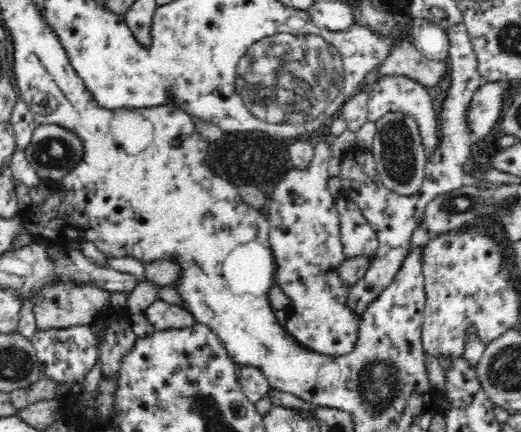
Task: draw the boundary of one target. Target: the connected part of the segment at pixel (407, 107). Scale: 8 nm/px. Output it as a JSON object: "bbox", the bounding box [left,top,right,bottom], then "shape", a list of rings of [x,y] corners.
{"bbox":[368,75,440,154],"shape":[[[395,75],[378,76],[370,86],[368,98],[368,121],[375,123],[386,113],[400,111],[409,114],[419,125],[423,145],[427,154],[434,152],[435,146],[439,145],[440,135],[438,134],[438,116],[433,106],[431,96],[425,90],[425,85],[413,80],[409,76]]]}

